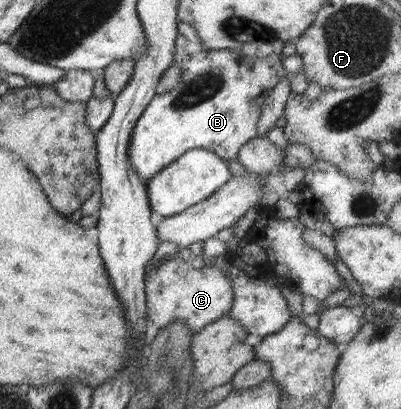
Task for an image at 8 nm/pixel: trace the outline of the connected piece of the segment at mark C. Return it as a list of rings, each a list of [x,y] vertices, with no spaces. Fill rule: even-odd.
[[[185,255],[171,257],[165,261],[159,269],[146,271],[145,278],[146,285],[146,317],[147,317],[147,331],[151,333],[151,337],[155,337],[157,331],[169,323],[175,321],[184,322],[189,326],[191,332],[199,332],[203,327],[221,319],[225,316],[233,305],[233,286],[229,276],[225,274],[225,270],[221,270],[219,266],[204,266],[199,269],[192,266]]]

